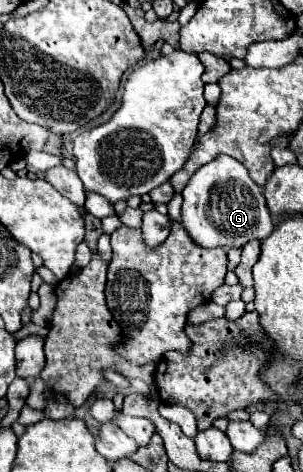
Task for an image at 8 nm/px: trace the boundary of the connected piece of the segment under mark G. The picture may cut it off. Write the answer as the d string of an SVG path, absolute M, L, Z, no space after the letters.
M217 155L213 161L199 167L183 189L183 209L181 209L181 225L187 229L191 239L201 247L241 247L251 239L263 239L273 229L273 219L263 197L263 187L259 187L251 177L245 165L229 155Z

